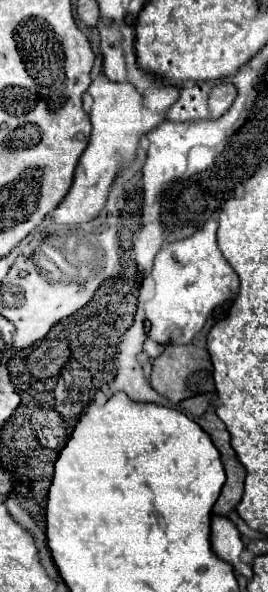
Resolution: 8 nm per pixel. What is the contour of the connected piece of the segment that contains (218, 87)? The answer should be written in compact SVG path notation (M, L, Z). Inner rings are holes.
M216 83L208 97L210 119L222 117L230 109L234 99L236 99L236 87L232 83Z

